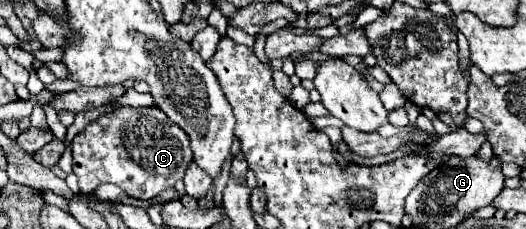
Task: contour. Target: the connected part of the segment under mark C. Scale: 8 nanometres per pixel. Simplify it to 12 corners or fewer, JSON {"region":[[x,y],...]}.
{"region":[[118,106],[72,142],[82,192],[174,188],[188,134],[156,106]]}

